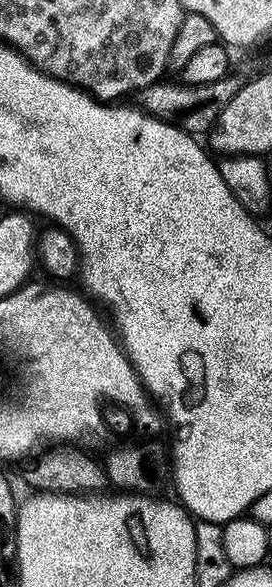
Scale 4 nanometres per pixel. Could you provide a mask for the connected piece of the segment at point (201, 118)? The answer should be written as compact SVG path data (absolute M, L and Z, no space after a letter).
M236 69L220 80L206 86L192 86L178 81L175 83L159 81L137 92L136 103L141 110L155 119L173 123L181 131L195 137L202 137L209 134L215 121L219 119L220 113L224 111L224 106L232 101L236 93L240 93L240 89L247 84L251 77L251 72Z

